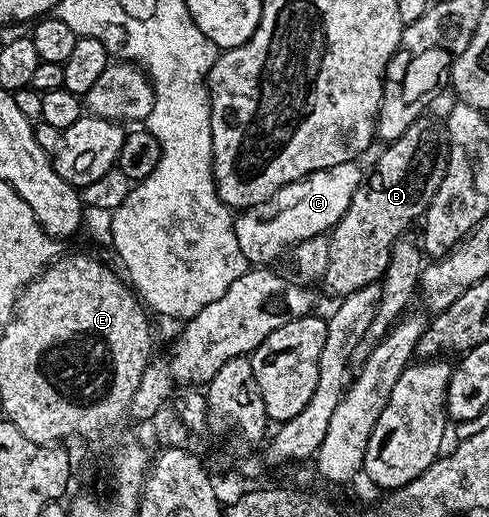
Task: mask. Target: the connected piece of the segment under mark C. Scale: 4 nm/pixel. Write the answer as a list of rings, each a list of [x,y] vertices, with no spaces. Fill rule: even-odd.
[[[358,160],[337,163],[337,167],[325,167],[321,171],[313,171],[300,181],[281,187],[273,198],[275,214],[268,221],[263,221],[262,212],[247,211],[235,217],[235,234],[237,247],[241,247],[241,255],[255,267],[267,267],[274,257],[288,252],[289,247],[297,246],[303,240],[324,236],[335,228],[343,218],[353,195],[365,180],[365,169],[359,166]]]

